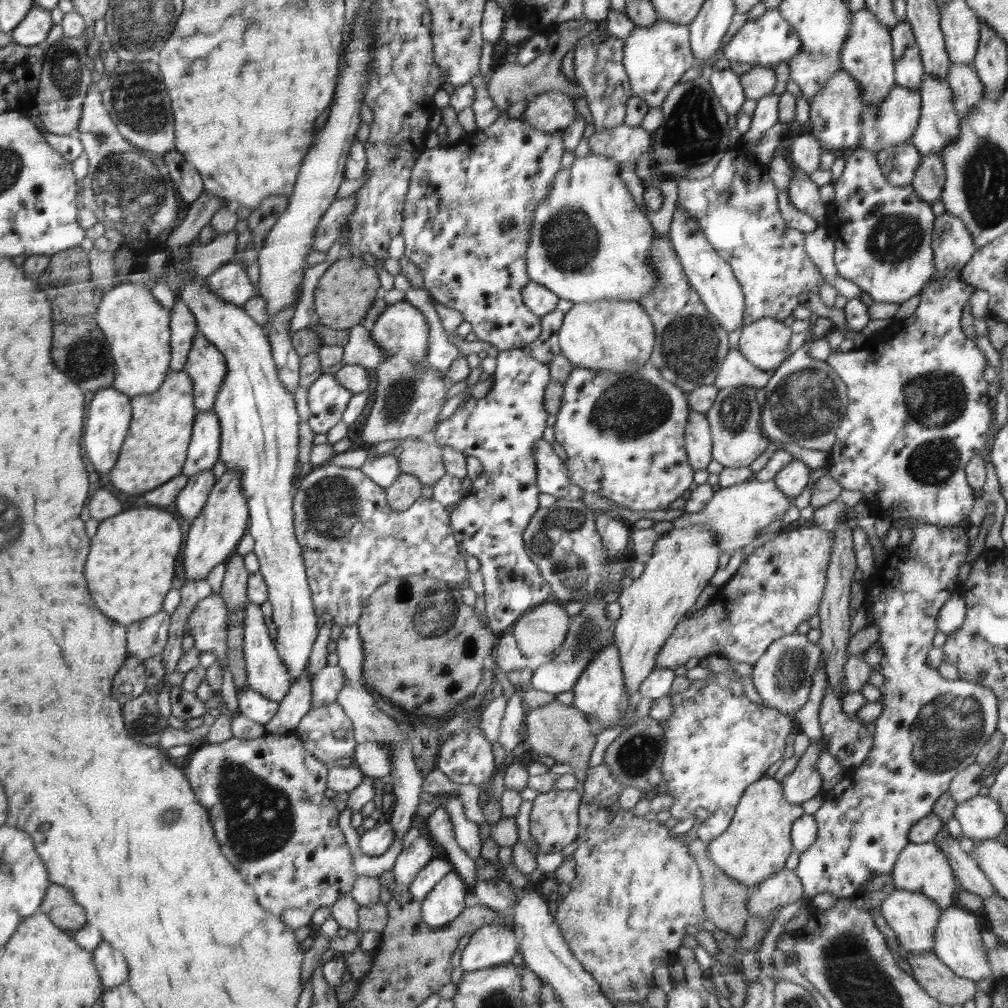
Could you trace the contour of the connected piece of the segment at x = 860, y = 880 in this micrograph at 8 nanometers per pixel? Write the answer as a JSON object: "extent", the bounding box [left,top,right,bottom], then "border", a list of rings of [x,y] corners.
{"extent":[795,518,998,899],"border":[[[922,518],[915,519],[918,524],[910,526],[913,529],[912,541],[908,545],[896,546],[892,552],[890,552],[884,562],[882,563],[879,571],[876,571],[872,576],[864,581],[865,598],[862,606],[869,611],[873,610],[874,618],[870,623],[872,626],[878,626],[880,630],[880,637],[878,637],[878,644],[883,647],[884,657],[880,662],[882,670],[880,671],[886,677],[886,681],[881,690],[881,700],[883,702],[882,713],[878,716],[878,719],[874,722],[874,744],[867,754],[867,757],[861,764],[858,764],[856,768],[852,768],[854,774],[844,773],[842,781],[837,783],[833,789],[824,792],[823,804],[818,811],[813,814],[813,817],[817,822],[817,837],[814,844],[807,848],[802,854],[800,854],[800,862],[795,869],[795,873],[801,880],[803,886],[804,898],[815,897],[817,894],[832,893],[839,899],[844,897],[850,897],[861,888],[863,884],[873,874],[888,874],[893,872],[893,866],[898,861],[898,855],[905,846],[908,846],[908,833],[910,829],[925,816],[928,816],[933,812],[933,806],[935,802],[949,790],[952,779],[967,766],[970,766],[975,762],[977,754],[980,749],[988,742],[988,739],[997,731],[998,721],[998,701],[995,693],[991,688],[980,686],[975,681],[967,681],[964,679],[948,680],[941,677],[937,668],[930,668],[927,665],[928,654],[933,648],[933,640],[937,634],[936,618],[938,618],[938,612],[940,608],[946,604],[946,600],[954,595],[954,591],[961,583],[958,580],[958,570],[960,565],[965,562],[965,557],[969,550],[970,541],[968,540],[967,527],[960,528],[958,525],[946,527],[938,526],[926,523]]]}

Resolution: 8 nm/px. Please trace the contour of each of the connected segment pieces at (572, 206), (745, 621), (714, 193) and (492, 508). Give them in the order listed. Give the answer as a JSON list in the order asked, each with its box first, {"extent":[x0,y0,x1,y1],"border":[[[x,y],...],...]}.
[{"extent":[526,152,657,303],"border":[[[591,152],[585,158],[575,158],[570,168],[558,172],[558,175],[554,177],[551,192],[543,198],[537,210],[535,210],[533,227],[530,229],[529,250],[526,251],[527,270],[532,281],[542,283],[542,286],[549,287],[551,291],[554,291],[554,294],[557,294],[564,300],[570,300],[570,302],[573,303],[600,300],[634,300],[635,302],[641,303],[641,298],[655,288],[657,272],[651,265],[651,262],[647,261],[655,231],[653,230],[650,219],[646,218],[646,216],[636,208],[636,202],[632,200],[632,196],[630,196],[630,192],[626,190],[624,182],[618,178],[618,174],[612,174],[612,172],[618,172],[618,164],[616,164],[616,161],[604,157],[601,154]]]},{"extent":[656,526,834,670],"border":[[[798,526],[796,530],[781,530],[780,534],[768,542],[764,542],[760,547],[757,547],[752,551],[744,562],[739,566],[736,573],[732,576],[728,583],[720,588],[720,594],[712,600],[703,609],[699,610],[697,614],[691,616],[685,616],[684,620],[677,626],[674,633],[670,635],[670,638],[666,640],[666,643],[662,645],[662,649],[656,658],[656,668],[669,668],[674,670],[679,666],[689,666],[699,659],[707,658],[708,656],[717,655],[728,659],[728,661],[742,662],[742,664],[754,665],[761,657],[766,653],[766,650],[776,641],[778,638],[782,638],[787,634],[792,634],[802,622],[808,621],[818,614],[820,602],[823,598],[827,574],[827,568],[830,562],[830,557],[833,551],[834,544],[833,531],[824,530],[824,528],[816,526]]]},{"extent":[675,147,826,326],"border":[[[731,147],[718,162],[713,174],[700,179],[681,177],[677,183],[677,201],[675,206],[683,208],[687,216],[698,221],[700,229],[708,243],[730,266],[740,283],[745,296],[743,326],[767,316],[780,321],[786,320],[800,304],[798,296],[804,292],[818,294],[821,286],[826,284],[820,269],[804,252],[804,235],[794,228],[789,228],[780,216],[777,196],[778,190],[772,183],[769,168],[766,164],[748,162],[746,156],[738,154]]]},{"extent":[431,349,552,632],"border":[[[524,349],[500,350],[496,358],[496,372],[492,375],[494,385],[491,387],[487,396],[482,399],[471,398],[467,403],[462,402],[450,418],[443,420],[441,424],[436,427],[436,430],[431,436],[431,440],[438,443],[442,448],[445,446],[451,446],[452,448],[463,452],[467,456],[474,456],[474,458],[478,458],[478,460],[482,463],[482,472],[480,472],[480,475],[478,475],[477,478],[474,478],[474,481],[471,481],[471,489],[466,492],[463,499],[457,503],[455,508],[452,509],[450,518],[452,518],[453,537],[457,539],[457,545],[461,547],[464,553],[476,556],[480,562],[479,571],[480,574],[482,574],[482,577],[484,577],[482,582],[484,582],[484,588],[486,589],[482,596],[486,600],[484,604],[486,606],[486,617],[488,618],[487,625],[490,626],[490,629],[495,632],[503,632],[504,628],[508,628],[508,626],[512,626],[512,624],[516,625],[522,617],[530,612],[530,608],[534,608],[534,606],[542,604],[542,602],[550,596],[550,583],[546,578],[540,578],[540,571],[538,570],[537,563],[532,562],[528,554],[526,554],[526,548],[524,548],[523,541],[523,532],[524,528],[528,526],[532,515],[540,508],[540,494],[542,492],[539,491],[537,487],[538,466],[537,460],[535,459],[535,444],[541,440],[544,429],[547,426],[546,418],[548,418],[549,413],[545,406],[545,393],[549,387],[550,378],[552,376],[550,376],[551,372],[547,363],[543,363],[542,361],[535,359],[533,355],[527,353]]]}]

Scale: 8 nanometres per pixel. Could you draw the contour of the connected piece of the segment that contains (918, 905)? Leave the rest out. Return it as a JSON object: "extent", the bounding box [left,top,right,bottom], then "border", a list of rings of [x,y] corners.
{"extent":[880,889,942,953],"border":[[[898,889],[889,894],[880,907],[882,916],[894,930],[902,948],[914,953],[932,952],[935,945],[935,926],[938,924],[942,907],[922,893]]]}

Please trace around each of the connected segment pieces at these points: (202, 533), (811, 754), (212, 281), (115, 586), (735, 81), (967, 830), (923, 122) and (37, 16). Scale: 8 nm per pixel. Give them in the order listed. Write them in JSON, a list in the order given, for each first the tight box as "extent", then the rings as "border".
[{"extent":[183,469,249,582],"border":[[[225,469],[211,488],[201,513],[190,520],[183,556],[185,582],[206,579],[214,566],[226,562],[236,552],[242,536],[247,534],[249,521],[249,505],[241,486],[241,474],[234,469]]]},{"extent":[783,736,827,805],"border":[[[822,736],[823,742],[811,742],[806,752],[800,757],[796,768],[786,775],[783,784],[784,798],[790,803],[801,805],[806,800],[814,798],[822,791],[822,777],[816,769],[817,760],[824,747],[827,748],[827,739]]]},{"extent":[206,259,254,307],"border":[[[239,259],[226,262],[207,276],[206,282],[221,299],[239,307],[254,297],[254,284]]]},{"extent":[86,506,182,626],"border":[[[158,506],[123,510],[114,517],[99,522],[94,536],[94,550],[90,550],[90,562],[86,562],[86,578],[90,578],[90,590],[94,590],[94,602],[110,614],[110,619],[130,626],[154,614],[161,613],[164,594],[172,588],[174,562],[182,546],[182,530],[172,513]]]},{"extent":[708,68,746,115],"border":[[[724,68],[712,71],[708,76],[712,81],[713,91],[722,109],[728,115],[738,115],[738,111],[742,109],[746,98],[739,74],[730,68]]]},{"extent":[953,795,1007,842],"border":[[[976,795],[957,804],[953,812],[960,822],[962,836],[978,842],[984,838],[997,838],[1007,824],[1000,803],[990,795]]]},{"extent":[911,74,960,156],"border":[[[923,74],[921,86],[919,86],[921,98],[920,118],[918,127],[912,135],[911,144],[918,149],[921,156],[940,155],[950,145],[950,141],[958,139],[958,122],[960,118],[953,108],[953,93],[947,80],[940,80],[933,74]]]},{"extent":[12,5,52,46],"border":[[[35,5],[22,19],[22,22],[12,30],[13,42],[22,46],[39,45],[52,28],[50,11]]]}]

